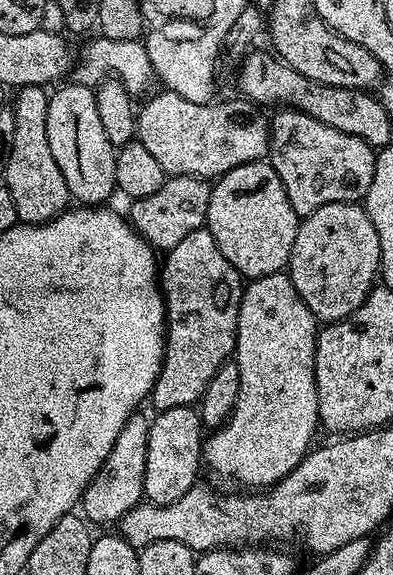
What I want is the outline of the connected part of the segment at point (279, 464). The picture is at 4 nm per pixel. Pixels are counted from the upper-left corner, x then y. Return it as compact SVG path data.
M276 272L270 276L260 276L257 280L249 280L244 285L241 293L241 305L237 315L237 347L235 349L235 359L239 366L239 398L235 402L235 410L229 416L229 419L219 428L214 428L204 437L203 440L203 464L206 469L209 468L217 476L222 476L225 480L234 480L237 484L242 484L245 490L268 490L277 484L310 451L314 443L313 435L319 432L319 421L317 418L317 387L315 386L315 346L317 345L317 333L319 331L319 321L314 316L312 310L299 298L299 290L291 282L291 278L285 272Z

